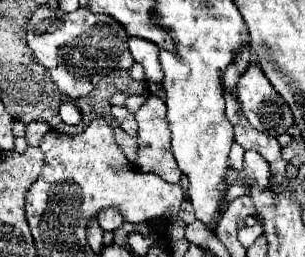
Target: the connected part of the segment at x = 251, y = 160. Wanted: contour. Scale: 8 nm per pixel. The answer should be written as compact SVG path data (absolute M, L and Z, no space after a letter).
M245 151L243 173L247 177L247 187L249 189L251 187L265 189L265 185L269 185L269 165L265 165L265 157L261 157L261 153Z

